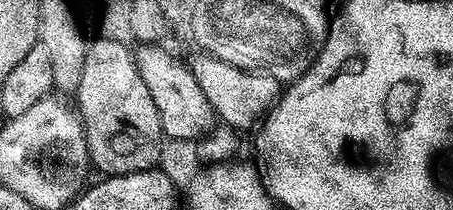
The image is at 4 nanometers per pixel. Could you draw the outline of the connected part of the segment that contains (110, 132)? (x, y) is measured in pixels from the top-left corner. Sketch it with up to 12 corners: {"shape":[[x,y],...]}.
{"shape":[[91,40],[76,112],[106,177],[155,168],[164,138],[121,40]]}

